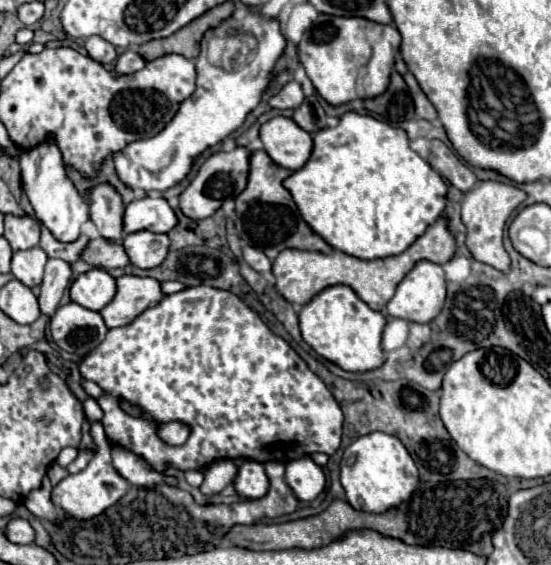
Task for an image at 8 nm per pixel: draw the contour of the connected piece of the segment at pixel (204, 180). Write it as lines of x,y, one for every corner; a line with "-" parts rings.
234,148
232,152
218,152
212,154
198,170
198,174
194,176
194,180
188,184
188,188
178,196
180,200
180,208
184,212
184,216
188,216
190,220
202,220
212,216
224,200
228,198
236,198
244,188
246,188
246,178
248,178
248,158
250,158
250,150
248,148

